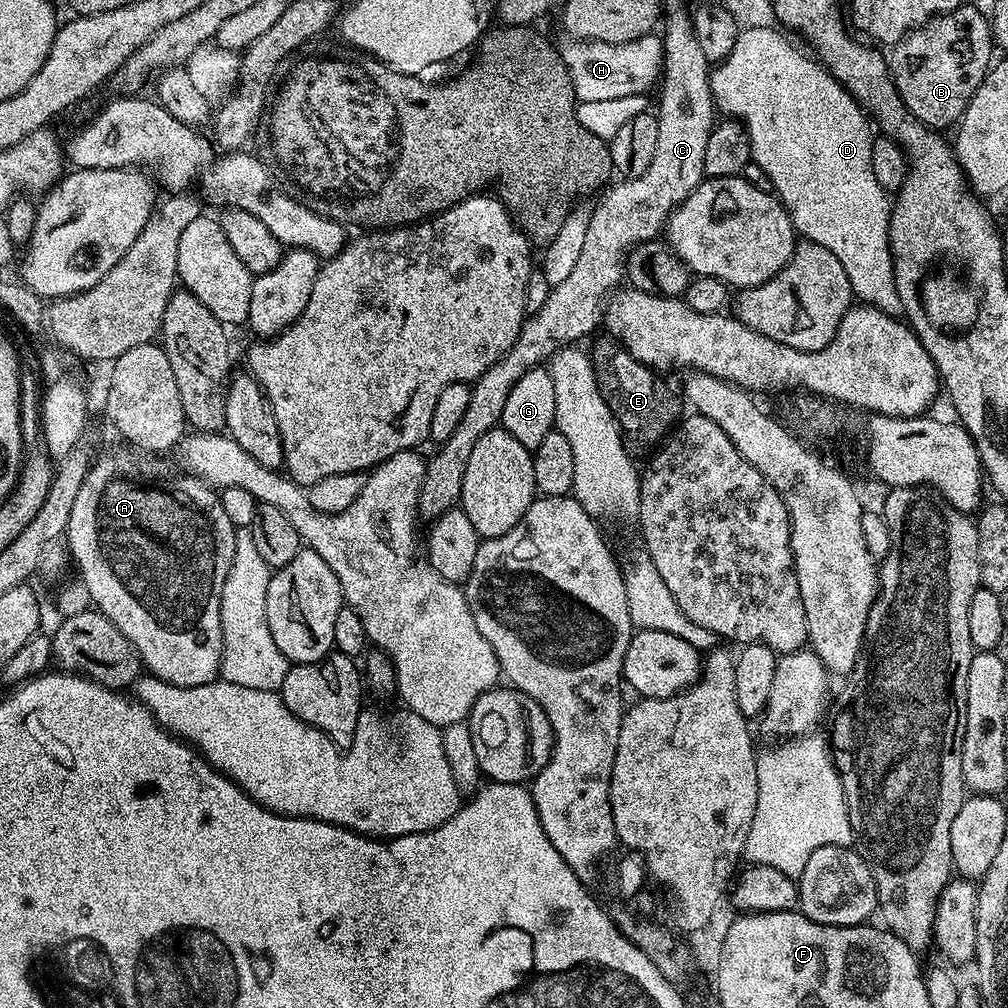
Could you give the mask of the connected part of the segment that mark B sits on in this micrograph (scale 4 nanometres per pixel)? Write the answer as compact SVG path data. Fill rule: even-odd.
M965 2L961 8L956 8L953 12L945 12L943 16L933 16L927 20L921 28L908 33L891 52L890 75L896 83L897 94L908 107L908 113L921 120L928 128L951 129L966 110L970 98L974 98L978 86L984 81L985 74L994 63L992 25L985 13L983 16L972 2Z

